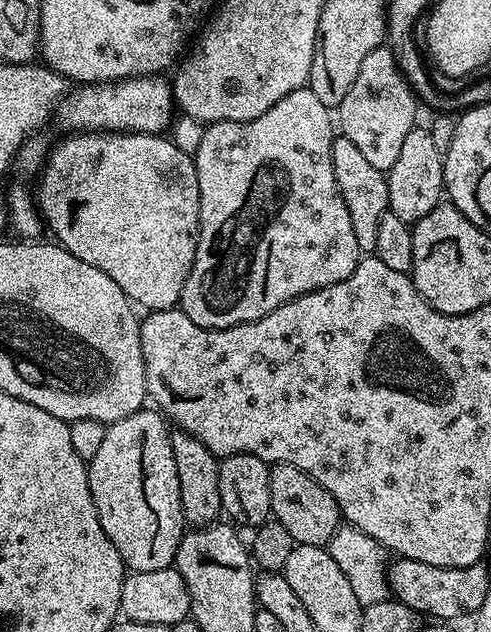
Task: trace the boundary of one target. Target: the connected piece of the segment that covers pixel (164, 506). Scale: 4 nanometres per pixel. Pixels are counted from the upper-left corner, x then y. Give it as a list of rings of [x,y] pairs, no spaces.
[[[144,408],[110,423],[97,456],[93,456],[87,462],[89,492],[93,496],[101,528],[105,528],[105,536],[109,536],[113,548],[117,548],[121,556],[124,567],[131,572],[157,572],[161,568],[171,566],[185,533],[177,464],[173,464],[172,431],[167,430],[168,423],[164,415],[150,409]]]

